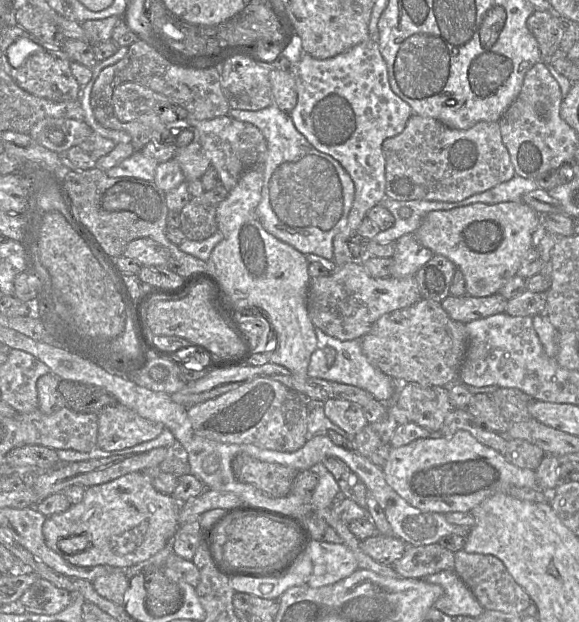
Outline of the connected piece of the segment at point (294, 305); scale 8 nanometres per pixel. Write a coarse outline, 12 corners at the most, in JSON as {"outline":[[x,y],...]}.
{"outline":[[262,167],[216,209],[227,312],[261,311],[269,363],[308,377],[317,348],[305,255],[261,225]]}

